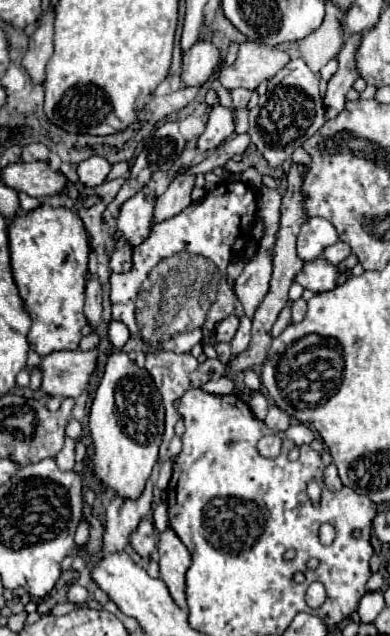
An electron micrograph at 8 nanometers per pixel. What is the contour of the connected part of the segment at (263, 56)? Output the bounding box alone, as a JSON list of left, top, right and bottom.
[218,41,288,91]

